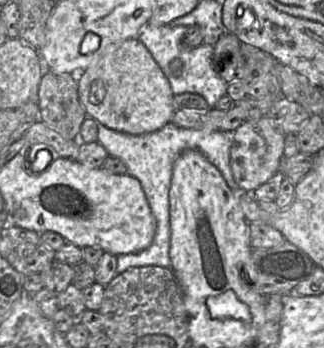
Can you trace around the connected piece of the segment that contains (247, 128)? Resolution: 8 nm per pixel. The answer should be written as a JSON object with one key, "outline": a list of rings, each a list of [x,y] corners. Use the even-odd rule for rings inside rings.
{"outline":[[[268,117],[245,121],[233,132],[230,148],[230,168],[235,182],[245,191],[254,191],[258,186],[276,177],[283,159],[285,134]]]}

